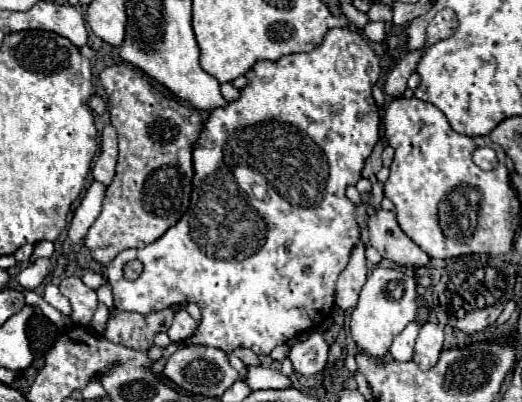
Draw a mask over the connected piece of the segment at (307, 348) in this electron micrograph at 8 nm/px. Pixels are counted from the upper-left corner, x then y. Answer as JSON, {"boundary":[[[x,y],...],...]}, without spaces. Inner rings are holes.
{"boundary":[[[315,328],[315,330],[309,330],[307,340],[297,342],[291,348],[289,358],[293,362],[295,372],[299,372],[303,376],[313,376],[325,368],[327,354],[329,354],[329,344],[325,342],[323,332],[319,328]]]}

